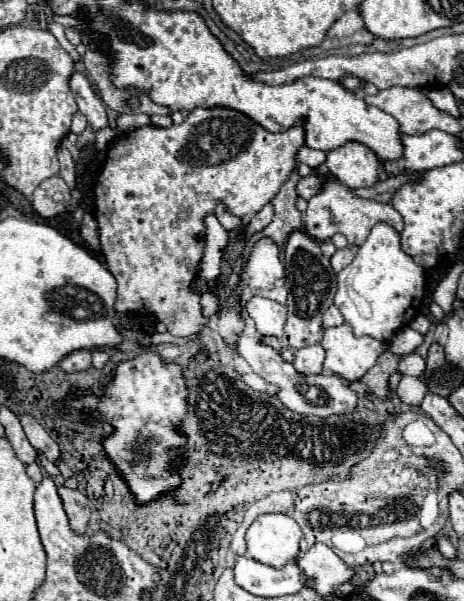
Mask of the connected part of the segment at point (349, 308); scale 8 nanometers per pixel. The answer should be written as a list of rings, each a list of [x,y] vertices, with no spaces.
[[[387,222],[373,226],[367,240],[359,246],[355,260],[337,274],[335,306],[353,326],[355,336],[371,336],[389,342],[391,336],[407,326],[421,308],[425,296],[425,270],[401,250],[399,232]]]

